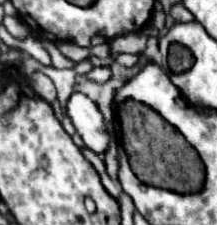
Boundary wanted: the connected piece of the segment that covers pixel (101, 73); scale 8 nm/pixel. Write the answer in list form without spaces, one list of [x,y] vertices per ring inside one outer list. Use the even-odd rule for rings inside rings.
[[[108,66],[94,67],[91,72],[85,74],[85,78],[95,82],[105,82],[112,76],[112,71]]]

